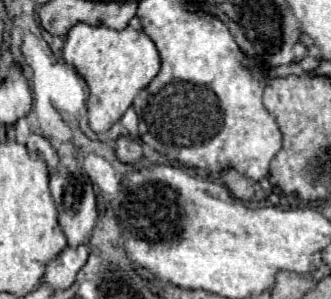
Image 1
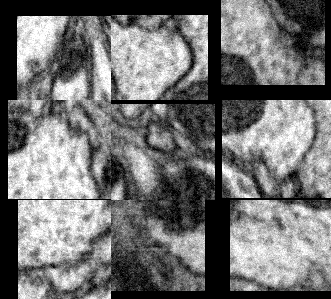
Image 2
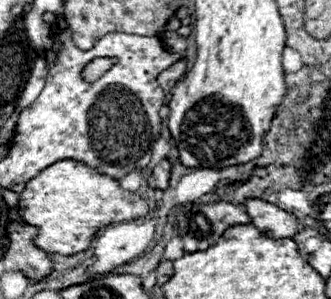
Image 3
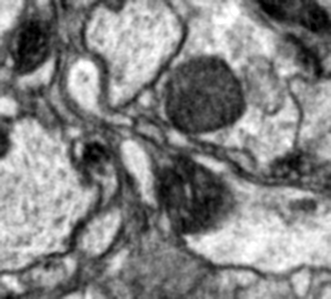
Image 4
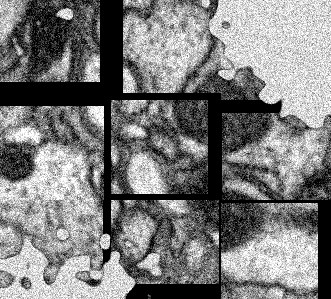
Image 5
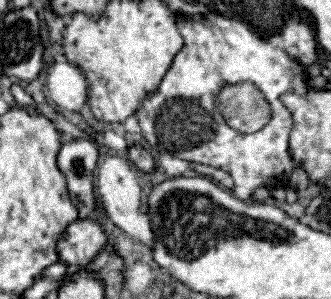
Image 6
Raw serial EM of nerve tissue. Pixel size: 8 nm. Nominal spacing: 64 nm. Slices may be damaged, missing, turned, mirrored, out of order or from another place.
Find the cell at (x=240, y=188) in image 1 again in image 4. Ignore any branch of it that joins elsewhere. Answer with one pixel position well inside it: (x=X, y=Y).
(x=240, y=158)

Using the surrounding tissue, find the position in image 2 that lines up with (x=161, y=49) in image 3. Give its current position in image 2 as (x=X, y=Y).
(x=286, y=172)

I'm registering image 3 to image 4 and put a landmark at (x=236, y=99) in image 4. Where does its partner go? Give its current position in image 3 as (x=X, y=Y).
(x=114, y=92)

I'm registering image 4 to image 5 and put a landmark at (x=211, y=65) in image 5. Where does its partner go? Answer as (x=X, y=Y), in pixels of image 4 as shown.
(x=184, y=57)

